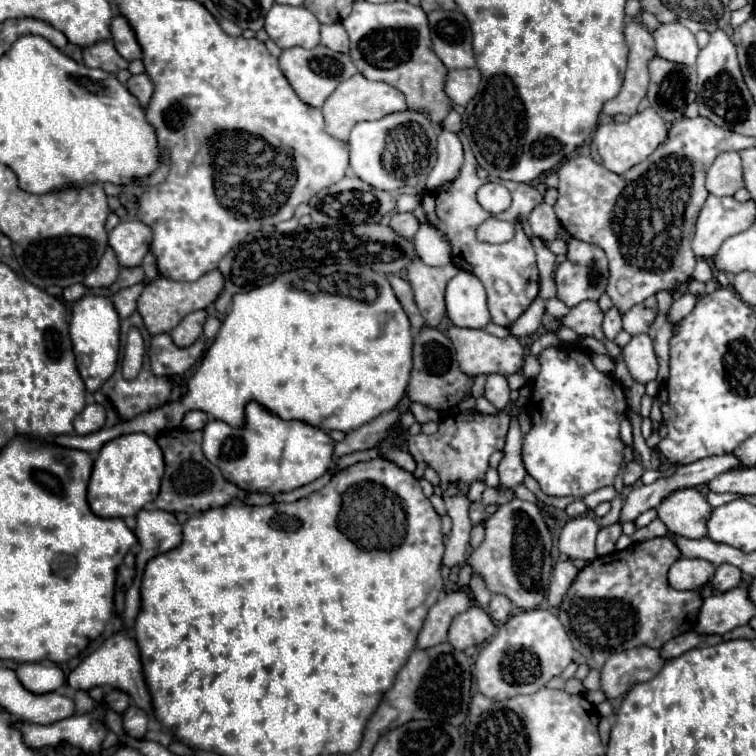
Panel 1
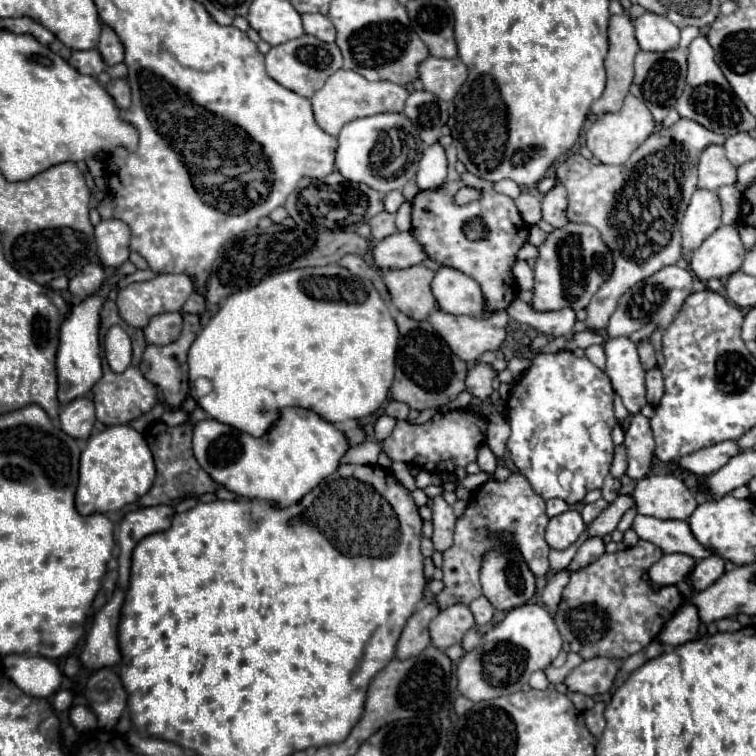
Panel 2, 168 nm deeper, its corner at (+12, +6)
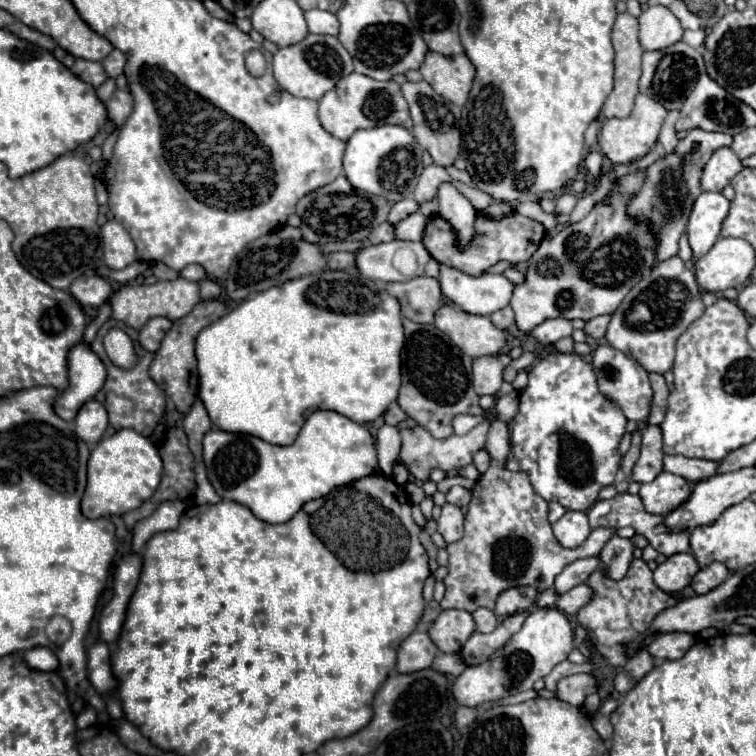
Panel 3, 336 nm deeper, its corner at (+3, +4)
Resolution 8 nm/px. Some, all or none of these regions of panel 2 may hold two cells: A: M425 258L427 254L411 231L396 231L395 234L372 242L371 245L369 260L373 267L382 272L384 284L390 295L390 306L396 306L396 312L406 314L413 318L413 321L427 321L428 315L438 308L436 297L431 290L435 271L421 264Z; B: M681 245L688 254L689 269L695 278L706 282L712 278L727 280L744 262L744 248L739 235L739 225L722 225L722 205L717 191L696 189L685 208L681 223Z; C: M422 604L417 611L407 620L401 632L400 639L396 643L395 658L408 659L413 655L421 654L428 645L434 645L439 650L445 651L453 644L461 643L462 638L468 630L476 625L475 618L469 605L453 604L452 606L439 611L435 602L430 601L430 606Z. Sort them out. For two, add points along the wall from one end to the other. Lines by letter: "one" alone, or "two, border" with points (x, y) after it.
A: two, border (420, 263), (408, 267), (387, 269), (382, 272)
B: two, border (721, 225), (705, 240), (689, 255)
C: two, border (439, 611), (428, 624), (431, 644)

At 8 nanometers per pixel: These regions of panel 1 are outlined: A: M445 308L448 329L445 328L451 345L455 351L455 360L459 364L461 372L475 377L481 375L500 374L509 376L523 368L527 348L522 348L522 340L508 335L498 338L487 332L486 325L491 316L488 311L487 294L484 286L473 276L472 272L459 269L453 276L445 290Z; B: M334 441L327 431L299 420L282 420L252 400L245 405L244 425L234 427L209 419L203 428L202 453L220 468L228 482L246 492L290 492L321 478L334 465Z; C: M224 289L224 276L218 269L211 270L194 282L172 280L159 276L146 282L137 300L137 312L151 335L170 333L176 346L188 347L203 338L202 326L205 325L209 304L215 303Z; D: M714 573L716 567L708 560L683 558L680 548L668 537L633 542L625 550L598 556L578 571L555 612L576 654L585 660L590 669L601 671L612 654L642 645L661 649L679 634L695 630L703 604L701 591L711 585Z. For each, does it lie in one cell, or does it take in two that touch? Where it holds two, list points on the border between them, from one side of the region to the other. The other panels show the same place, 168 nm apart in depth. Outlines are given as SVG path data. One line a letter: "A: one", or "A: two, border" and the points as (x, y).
A: two, border (448, 324), (466, 327), (484, 329)
B: one
C: two, border (206, 309), (200, 308), (188, 313), (171, 330), (171, 333)
D: two, border (681, 557), (668, 569), (667, 581), (678, 590), (700, 591)

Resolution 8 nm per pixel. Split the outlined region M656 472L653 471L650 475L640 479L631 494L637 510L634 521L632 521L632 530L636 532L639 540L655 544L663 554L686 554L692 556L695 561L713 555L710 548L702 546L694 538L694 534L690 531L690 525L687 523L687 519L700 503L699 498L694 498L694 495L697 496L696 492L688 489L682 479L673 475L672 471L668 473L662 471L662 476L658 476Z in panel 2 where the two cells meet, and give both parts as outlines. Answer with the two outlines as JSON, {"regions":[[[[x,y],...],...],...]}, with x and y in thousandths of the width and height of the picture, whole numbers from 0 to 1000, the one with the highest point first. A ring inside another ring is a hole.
{"regions":[[[[876,623],[876,630],[868,624],[847,634],[835,653],[843,680],[872,688],[909,689],[926,665],[925,659],[918,659],[921,651],[910,647],[889,623]]],[[[841,680],[836,689],[836,701],[845,714],[866,720],[877,733],[907,733],[919,742],[943,734],[935,722],[929,722],[913,702],[906,688],[872,688],[865,683]]]]}

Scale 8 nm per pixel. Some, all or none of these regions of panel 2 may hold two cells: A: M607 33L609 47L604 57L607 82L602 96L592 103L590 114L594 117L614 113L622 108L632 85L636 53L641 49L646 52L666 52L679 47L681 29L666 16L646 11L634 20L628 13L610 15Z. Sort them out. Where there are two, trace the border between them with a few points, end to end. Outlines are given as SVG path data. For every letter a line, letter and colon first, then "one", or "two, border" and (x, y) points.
A: two, border (633, 20), (635, 40), (640, 49)

